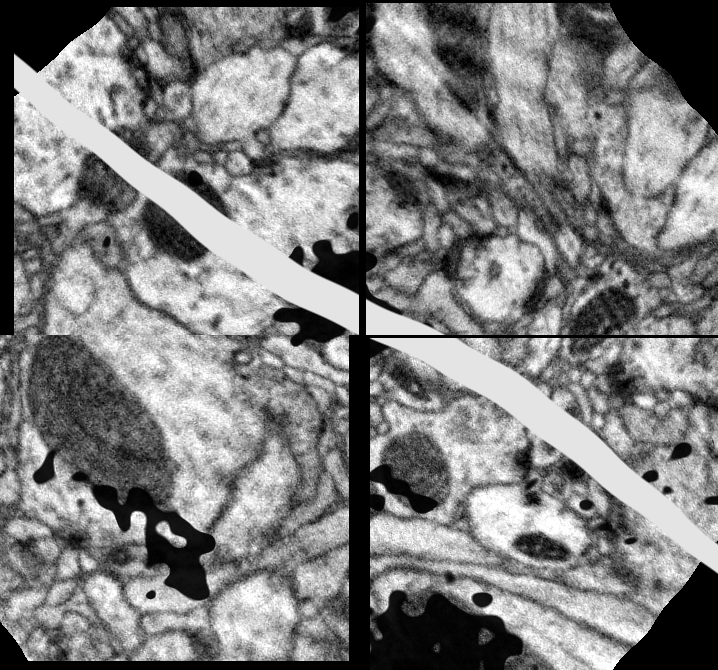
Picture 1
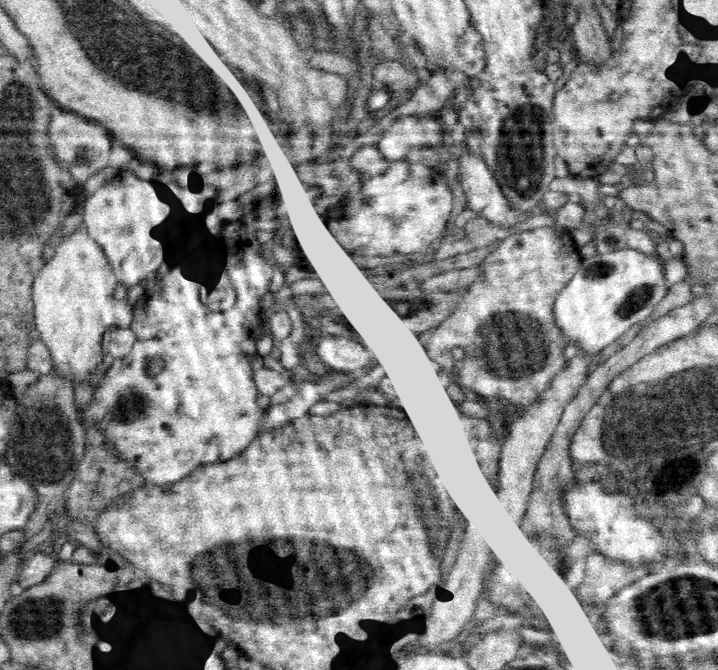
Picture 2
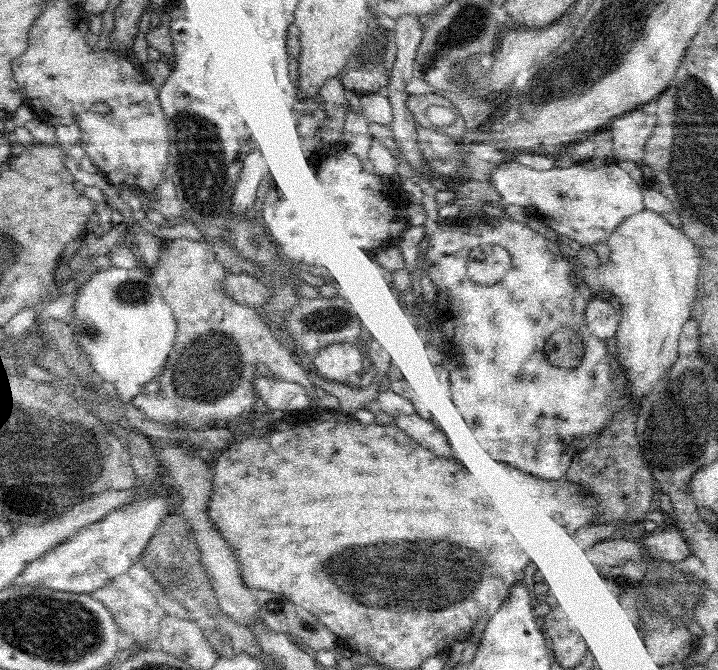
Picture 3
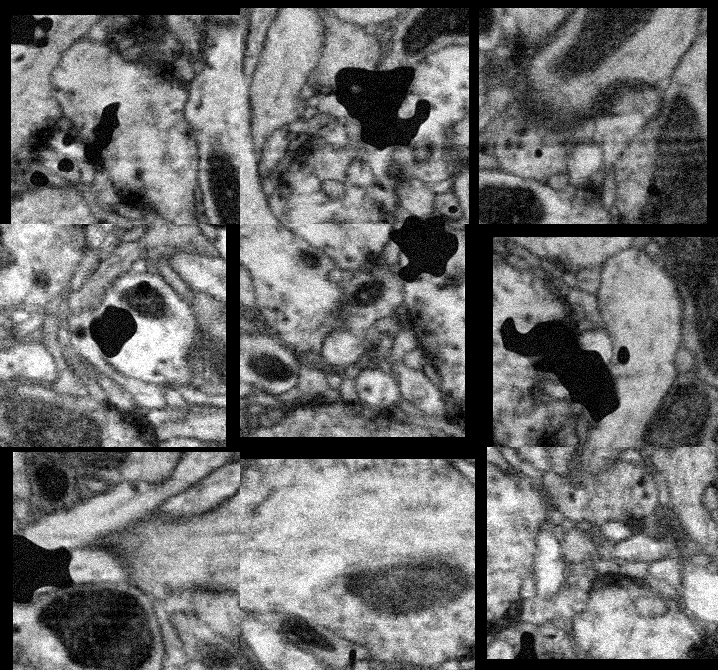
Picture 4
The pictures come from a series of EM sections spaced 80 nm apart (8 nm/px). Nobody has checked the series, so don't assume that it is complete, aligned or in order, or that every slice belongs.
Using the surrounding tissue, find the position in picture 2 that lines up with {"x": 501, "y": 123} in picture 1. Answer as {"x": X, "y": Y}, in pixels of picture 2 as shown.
{"x": 296, "y": 116}

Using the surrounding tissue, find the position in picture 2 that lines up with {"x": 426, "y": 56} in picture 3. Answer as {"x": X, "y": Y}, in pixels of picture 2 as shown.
{"x": 324, "y": 31}

